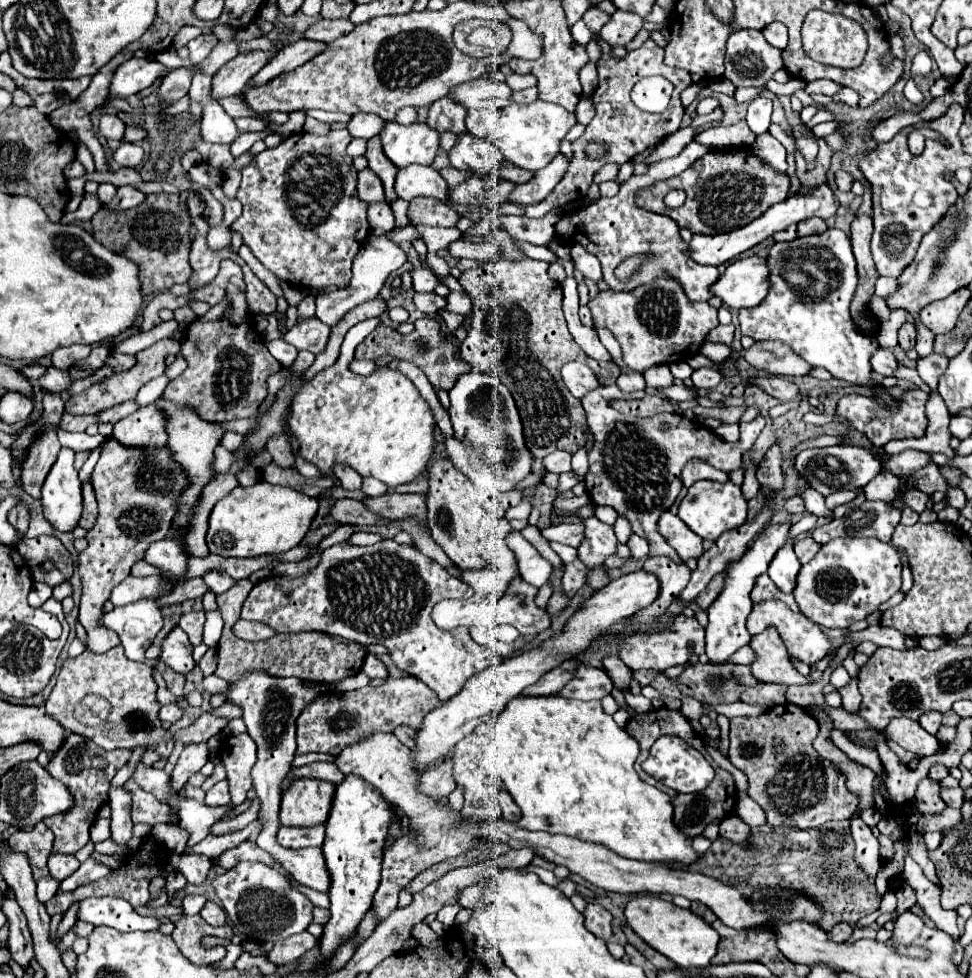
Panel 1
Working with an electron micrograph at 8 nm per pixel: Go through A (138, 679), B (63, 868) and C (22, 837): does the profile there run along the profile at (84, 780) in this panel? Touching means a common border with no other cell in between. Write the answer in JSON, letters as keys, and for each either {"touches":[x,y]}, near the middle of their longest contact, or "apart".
{"A":{"touches":[98,745]},"B":{"touches":[64,852]},"C":{"touches":[51,832]}}

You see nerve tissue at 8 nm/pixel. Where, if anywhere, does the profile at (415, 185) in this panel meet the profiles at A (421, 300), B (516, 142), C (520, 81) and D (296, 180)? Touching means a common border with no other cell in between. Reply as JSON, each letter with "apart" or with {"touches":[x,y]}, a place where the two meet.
{"A":"apart","B":"apart","C":"apart","D":"apart"}

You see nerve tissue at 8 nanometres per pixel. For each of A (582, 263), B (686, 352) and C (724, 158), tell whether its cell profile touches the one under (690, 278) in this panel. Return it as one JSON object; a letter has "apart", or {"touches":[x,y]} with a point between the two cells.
{"A":{"touches":[591,254]},"B":{"touches":[685,291]},"C":{"touches":[661,181]}}

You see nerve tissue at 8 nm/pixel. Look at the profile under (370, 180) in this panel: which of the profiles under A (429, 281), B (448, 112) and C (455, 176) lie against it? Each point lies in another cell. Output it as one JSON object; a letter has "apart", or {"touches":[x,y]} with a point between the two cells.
{"A":"apart","B":"apart","C":"apart"}

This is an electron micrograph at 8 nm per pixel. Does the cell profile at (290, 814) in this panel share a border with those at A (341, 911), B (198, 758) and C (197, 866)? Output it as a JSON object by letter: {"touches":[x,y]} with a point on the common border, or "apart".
{"A":{"touches":[330,804]},"B":"apart","C":"apart"}

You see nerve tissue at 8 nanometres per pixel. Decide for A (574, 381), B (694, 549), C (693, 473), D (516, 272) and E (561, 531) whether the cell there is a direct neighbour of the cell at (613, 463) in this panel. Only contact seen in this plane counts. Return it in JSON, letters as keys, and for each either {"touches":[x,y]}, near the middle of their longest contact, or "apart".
{"A":{"touches":[590,390]},"B":{"touches":[664,536]},"C":{"touches":[703,460]},"D":{"touches":[585,414]},"E":"apart"}

